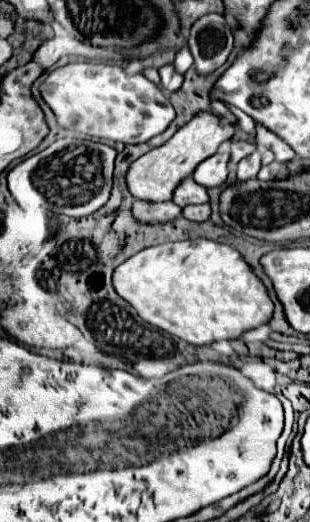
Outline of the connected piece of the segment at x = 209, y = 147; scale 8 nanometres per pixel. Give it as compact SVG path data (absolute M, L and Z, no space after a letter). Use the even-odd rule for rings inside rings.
M198 112L192 116L190 122L186 122L166 144L146 152L144 156L140 156L138 160L132 162L128 174L126 174L126 182L128 188L132 192L134 198L140 200L150 200L150 202L160 202L160 200L170 200L174 188L178 186L180 180L184 180L186 176L190 176L194 172L194 168L208 156L216 154L220 144L228 142L234 134L234 124L220 124L220 116L216 116L214 112Z

